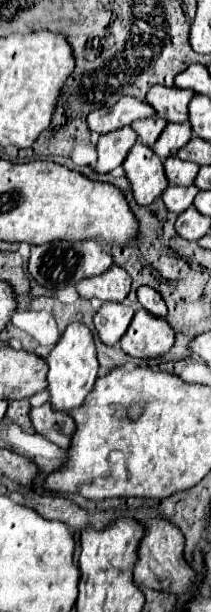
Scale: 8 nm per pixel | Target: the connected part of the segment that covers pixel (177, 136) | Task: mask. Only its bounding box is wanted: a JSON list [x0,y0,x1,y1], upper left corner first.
[153,124,191,160]

